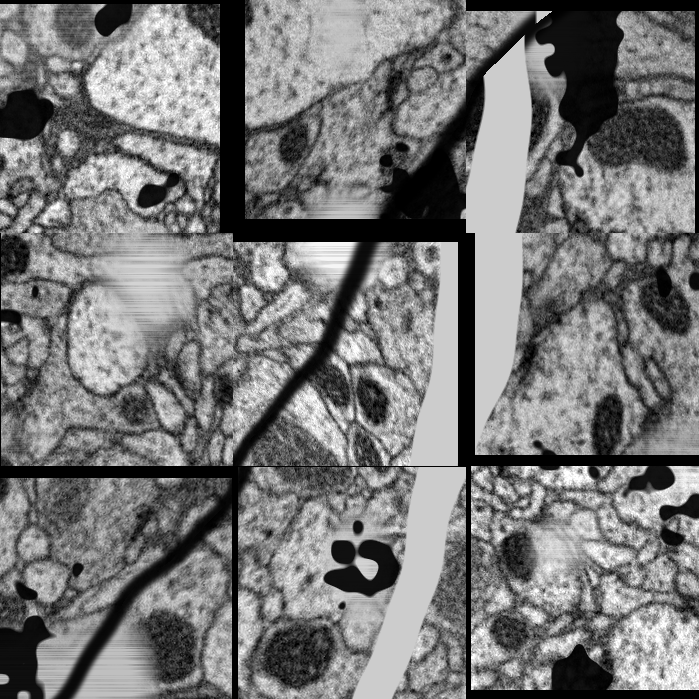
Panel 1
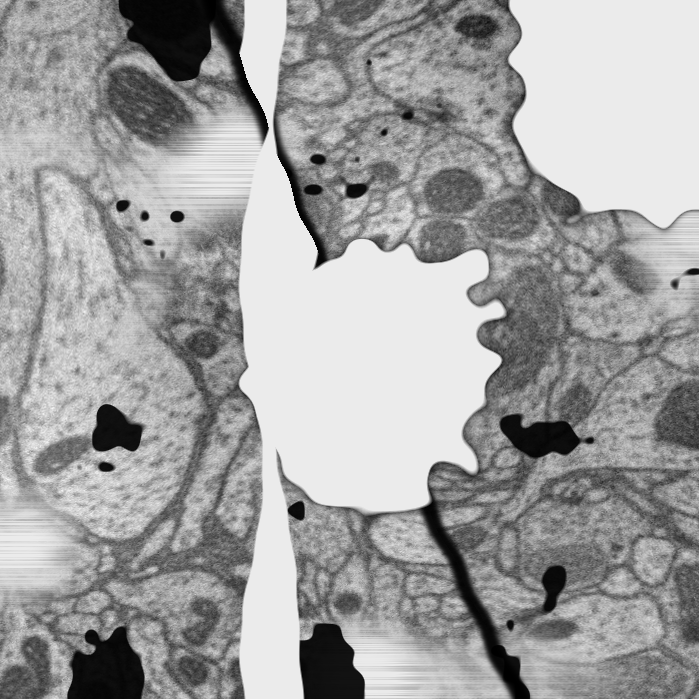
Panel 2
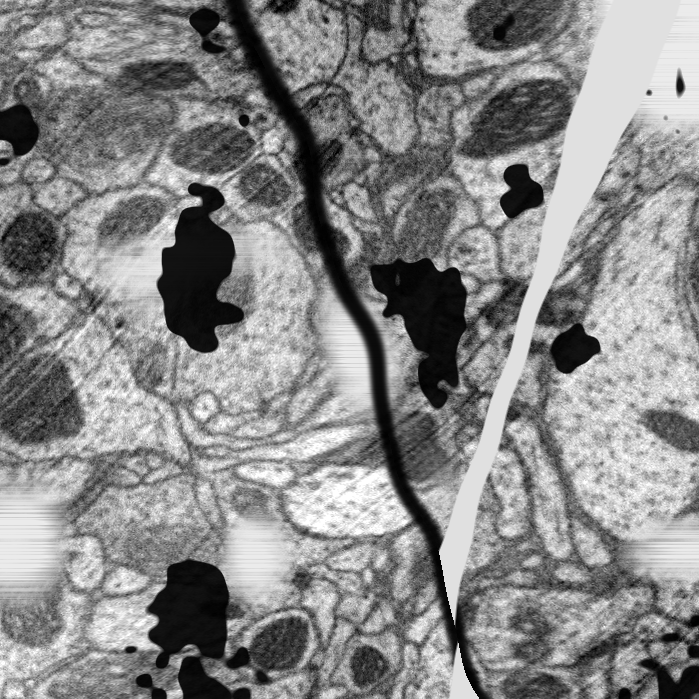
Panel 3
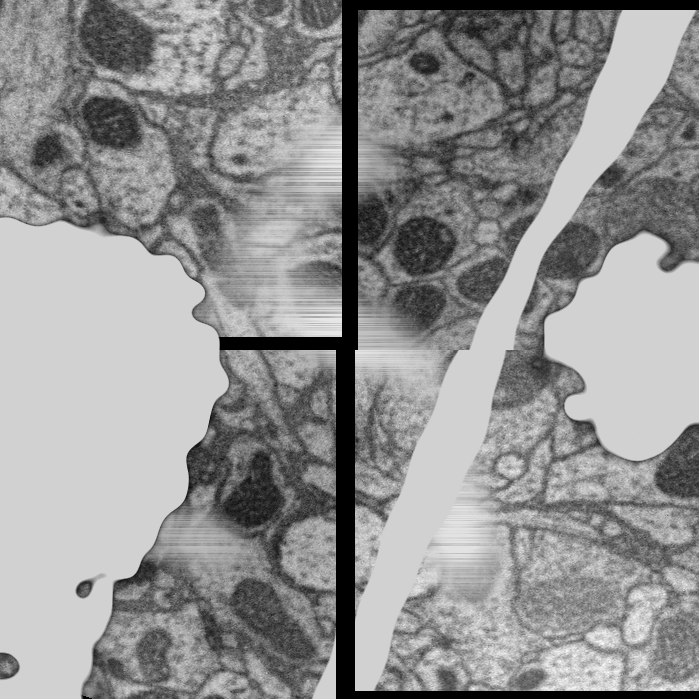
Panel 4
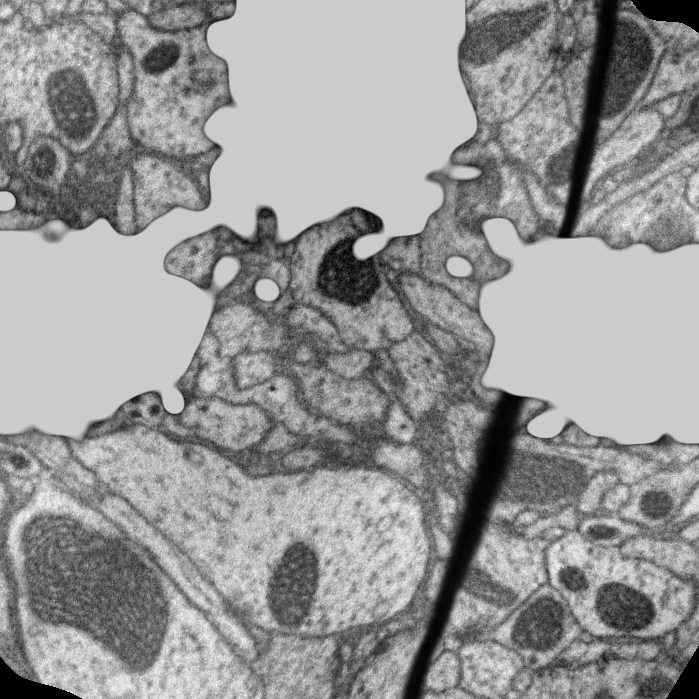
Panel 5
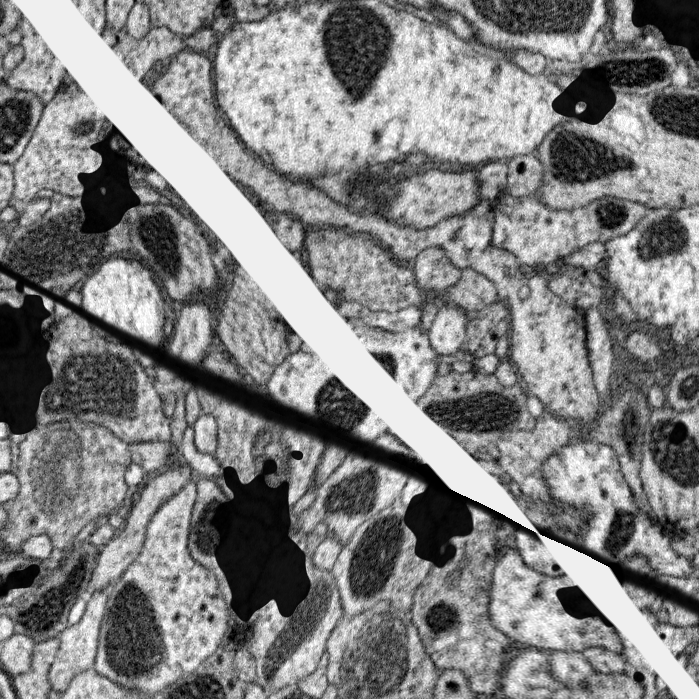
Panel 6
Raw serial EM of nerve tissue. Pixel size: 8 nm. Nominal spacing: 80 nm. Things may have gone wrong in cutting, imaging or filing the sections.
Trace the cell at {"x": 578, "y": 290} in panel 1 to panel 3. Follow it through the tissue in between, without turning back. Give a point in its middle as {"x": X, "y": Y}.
{"x": 373, "y": 44}

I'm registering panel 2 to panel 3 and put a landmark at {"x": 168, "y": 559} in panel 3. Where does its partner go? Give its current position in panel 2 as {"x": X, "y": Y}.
{"x": 576, "y": 576}

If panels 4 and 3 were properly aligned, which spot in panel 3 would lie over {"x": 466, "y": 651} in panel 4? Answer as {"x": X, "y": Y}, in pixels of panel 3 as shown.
{"x": 294, "y": 582}

